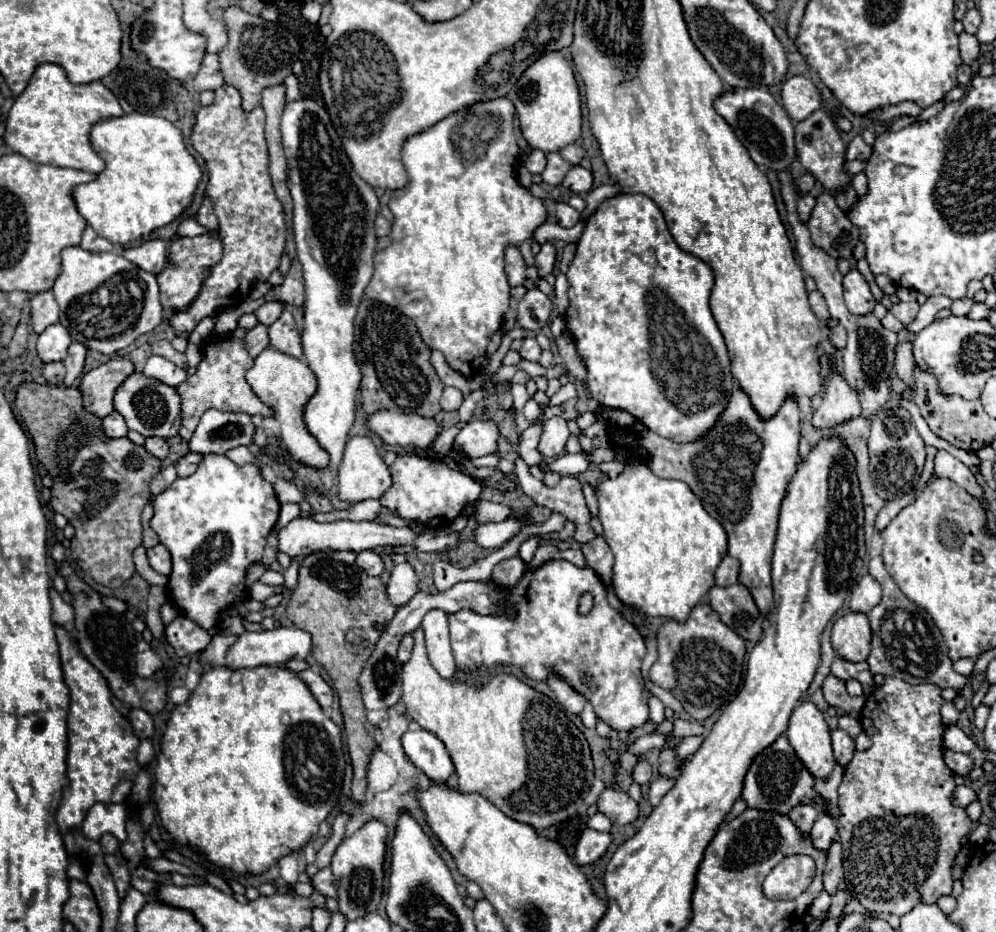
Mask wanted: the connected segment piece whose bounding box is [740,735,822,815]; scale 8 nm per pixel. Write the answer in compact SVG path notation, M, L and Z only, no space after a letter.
M780 735L776 743L766 747L756 759L752 761L748 775L744 777L744 787L740 793L740 799L746 801L748 809L760 809L760 811L776 811L780 815L788 815L788 811L796 805L808 803L808 805L822 805L818 795L812 789L814 777L808 773L808 769L802 765L802 761L794 755L794 749L790 747L788 739Z

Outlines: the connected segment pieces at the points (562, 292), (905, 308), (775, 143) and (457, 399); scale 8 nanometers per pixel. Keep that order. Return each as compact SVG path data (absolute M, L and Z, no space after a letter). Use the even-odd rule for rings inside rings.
M564 273L556 275L554 291L556 291L556 309L558 309L560 315L564 315L566 309L568 309L568 281L566 281Z
M910 301L910 303L898 303L898 305L894 305L890 311L902 321L902 325L908 325L908 323L912 323L912 321L916 319L918 303L916 303L916 301Z
M728 87L720 97L714 99L714 109L718 115L726 119L726 123L732 127L732 131L736 133L740 143L748 149L752 161L760 169L780 171L794 163L796 147L794 147L792 121L766 89Z
M446 387L442 397L440 397L440 407L444 411L458 411L458 407L462 405L464 397L462 397L462 391L454 389L454 387Z

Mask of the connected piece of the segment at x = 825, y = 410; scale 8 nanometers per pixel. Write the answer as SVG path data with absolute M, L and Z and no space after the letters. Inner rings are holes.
M834 373L830 379L830 385L824 387L822 401L812 417L814 429L832 429L836 425L846 423L848 419L854 419L860 413L858 395L848 387L848 383Z

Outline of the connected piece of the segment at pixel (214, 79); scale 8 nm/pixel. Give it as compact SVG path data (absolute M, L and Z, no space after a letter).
M208 53L202 61L202 67L200 67L196 79L192 81L192 87L200 93L200 91L216 91L222 85L224 85L224 79L222 79L222 73L220 73L218 55Z

